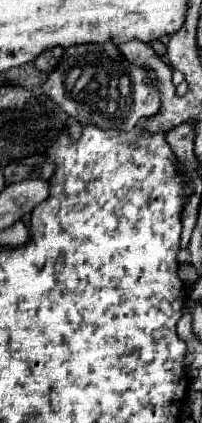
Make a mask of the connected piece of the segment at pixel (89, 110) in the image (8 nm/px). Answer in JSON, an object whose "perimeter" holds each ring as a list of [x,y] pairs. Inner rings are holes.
{"perimeter":[[[84,43],[84,45],[68,47],[56,69],[50,71],[46,81],[42,83],[42,91],[70,117],[78,119],[80,123],[96,123],[104,129],[130,131],[136,127],[138,119],[152,117],[160,109],[160,89],[158,89],[156,73],[144,65],[136,65],[128,61],[114,43]]]}

